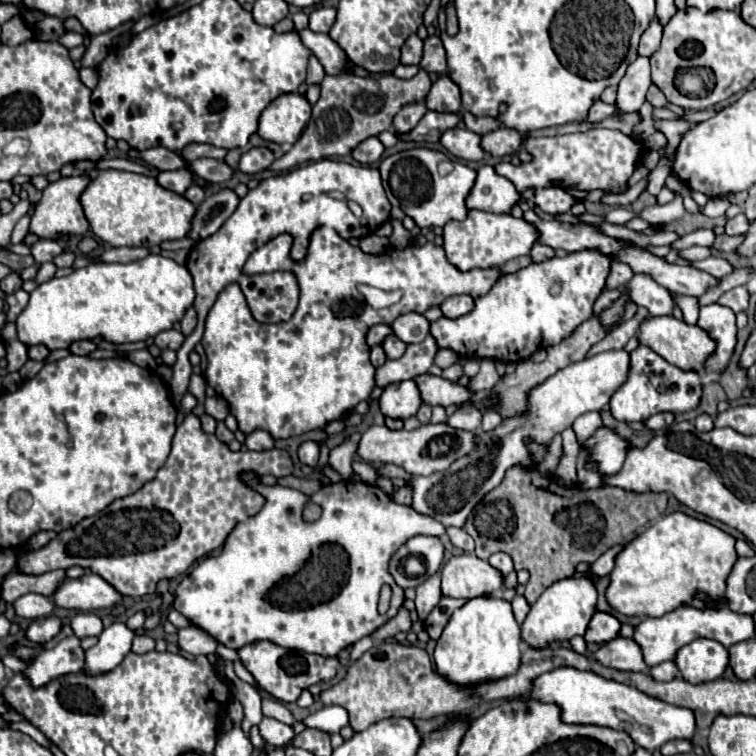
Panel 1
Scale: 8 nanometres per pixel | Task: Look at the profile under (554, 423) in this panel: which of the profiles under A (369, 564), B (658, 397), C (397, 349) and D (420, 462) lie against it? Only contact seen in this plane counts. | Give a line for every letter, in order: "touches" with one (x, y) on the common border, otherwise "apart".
A: touches (428, 515)
B: touches (623, 381)
C: apart
D: touches (450, 464)

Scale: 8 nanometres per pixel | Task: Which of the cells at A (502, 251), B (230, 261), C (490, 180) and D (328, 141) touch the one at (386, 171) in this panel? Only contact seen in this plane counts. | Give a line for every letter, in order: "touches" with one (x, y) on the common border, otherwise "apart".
A: touches (456, 220)
B: touches (383, 186)
C: touches (470, 191)
D: apart

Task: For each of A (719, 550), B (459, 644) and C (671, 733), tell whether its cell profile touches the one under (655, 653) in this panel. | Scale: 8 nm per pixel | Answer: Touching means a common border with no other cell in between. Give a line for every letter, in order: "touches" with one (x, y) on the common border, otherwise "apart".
A: touches (690, 606)
B: apart
C: apart

